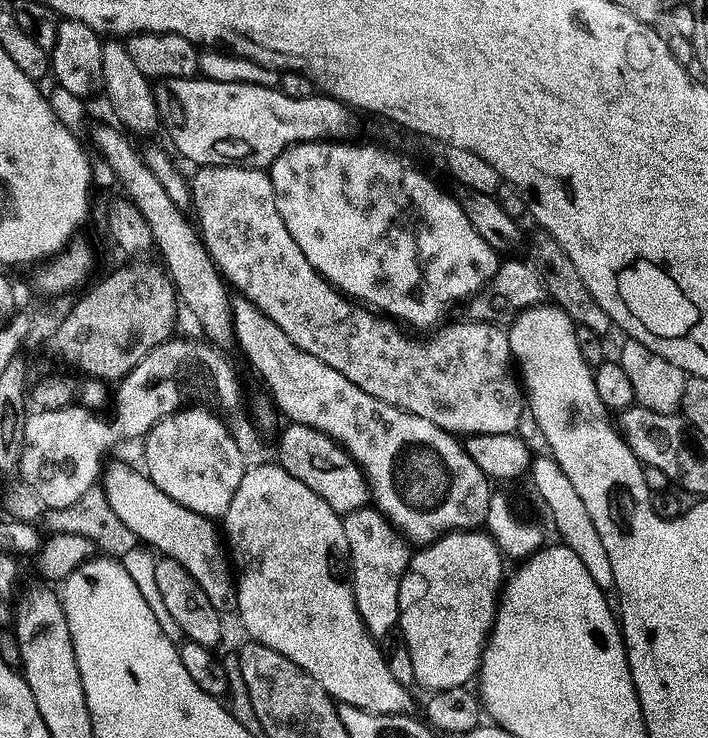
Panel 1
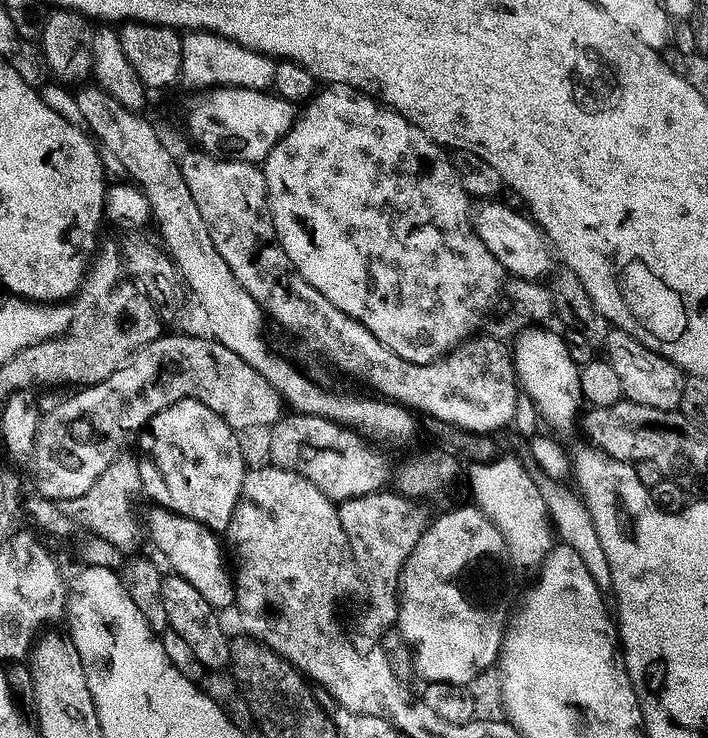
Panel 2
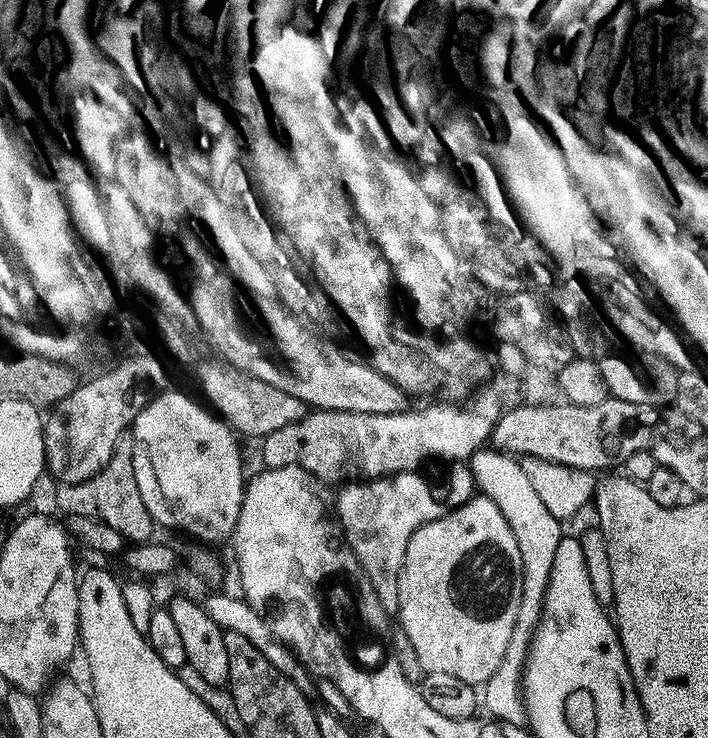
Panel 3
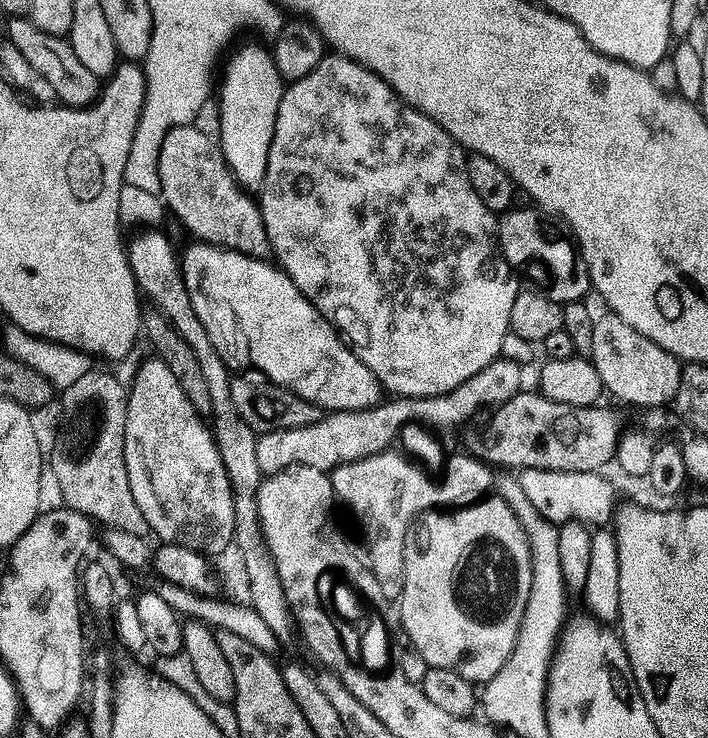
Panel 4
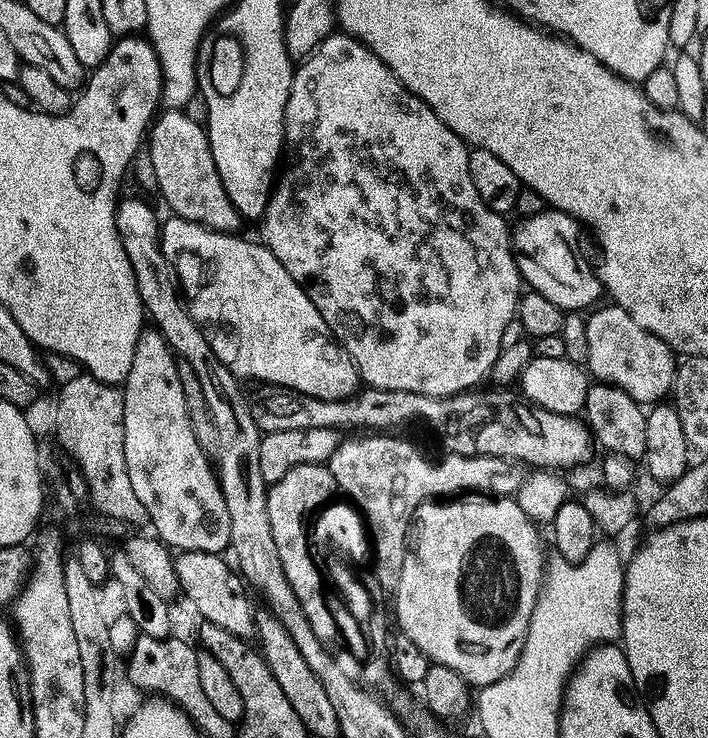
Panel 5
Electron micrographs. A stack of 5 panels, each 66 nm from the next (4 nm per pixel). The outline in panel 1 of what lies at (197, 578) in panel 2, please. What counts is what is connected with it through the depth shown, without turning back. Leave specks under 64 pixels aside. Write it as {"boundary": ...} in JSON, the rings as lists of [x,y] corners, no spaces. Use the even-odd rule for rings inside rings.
{"boundary":[[[111,464],[103,469],[102,487],[114,514],[118,514],[118,518],[122,518],[122,522],[134,530],[141,545],[149,544],[157,548],[161,557],[178,562],[178,566],[190,570],[190,578],[194,578],[198,586],[206,590],[206,598],[214,602],[221,614],[235,613],[238,608],[238,580],[221,529],[202,514],[186,510],[178,506],[174,498],[162,494],[162,490],[158,490],[158,486],[154,486],[152,479],[139,467]]]}

